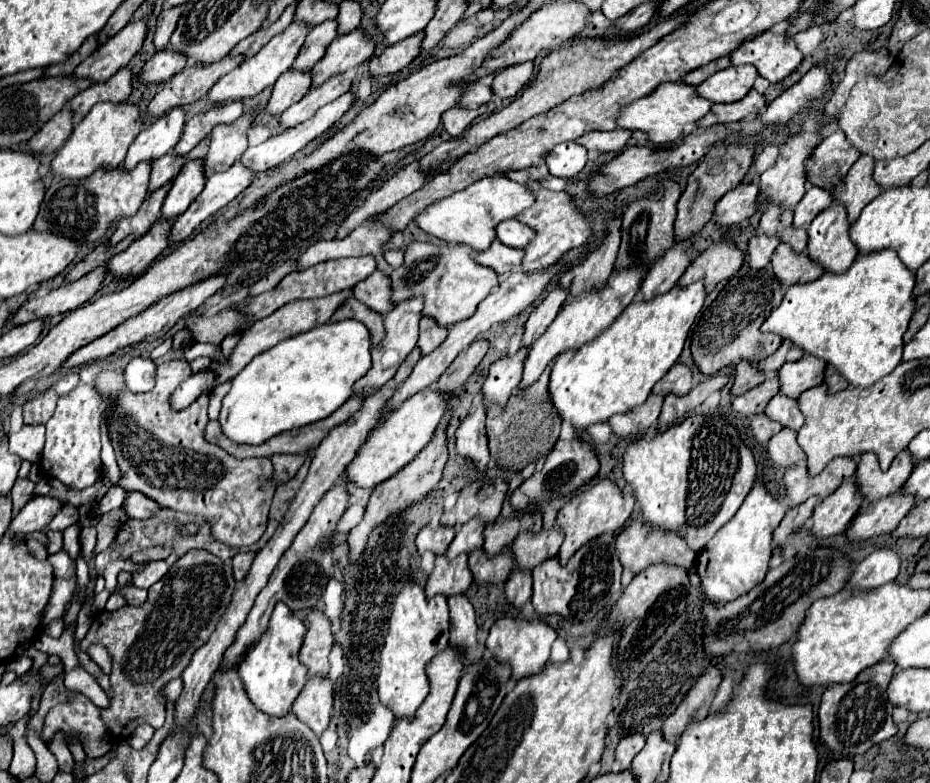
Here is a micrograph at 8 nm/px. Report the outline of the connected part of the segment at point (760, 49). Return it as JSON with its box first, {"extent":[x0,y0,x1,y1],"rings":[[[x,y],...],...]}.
{"extent":[731,30,803,84],"rings":[[[767,30],[731,52],[731,64],[751,64],[757,68],[757,74],[771,84],[789,76],[801,60],[803,54],[797,50],[793,38],[775,30]]]}

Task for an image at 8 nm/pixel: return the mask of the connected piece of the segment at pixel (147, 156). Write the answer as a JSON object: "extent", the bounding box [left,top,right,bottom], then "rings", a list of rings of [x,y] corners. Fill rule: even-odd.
{"extent":[123,108,187,170],"rings":[[[173,108],[173,110],[165,112],[163,116],[151,120],[147,124],[147,128],[141,130],[137,140],[129,146],[123,168],[131,170],[131,168],[135,168],[135,164],[139,164],[143,160],[157,160],[163,154],[171,152],[175,148],[175,144],[179,142],[183,126],[187,122],[185,114],[187,112],[183,108]]]}

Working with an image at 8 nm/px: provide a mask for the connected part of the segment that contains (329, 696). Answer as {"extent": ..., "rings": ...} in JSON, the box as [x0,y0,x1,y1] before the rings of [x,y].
{"extent":[293,676,335,736],"rings":[[[311,676],[293,702],[293,714],[303,720],[317,736],[327,728],[333,708],[335,688],[329,676]]]}

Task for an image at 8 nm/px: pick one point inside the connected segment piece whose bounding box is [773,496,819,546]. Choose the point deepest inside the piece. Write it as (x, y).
(796, 517)

